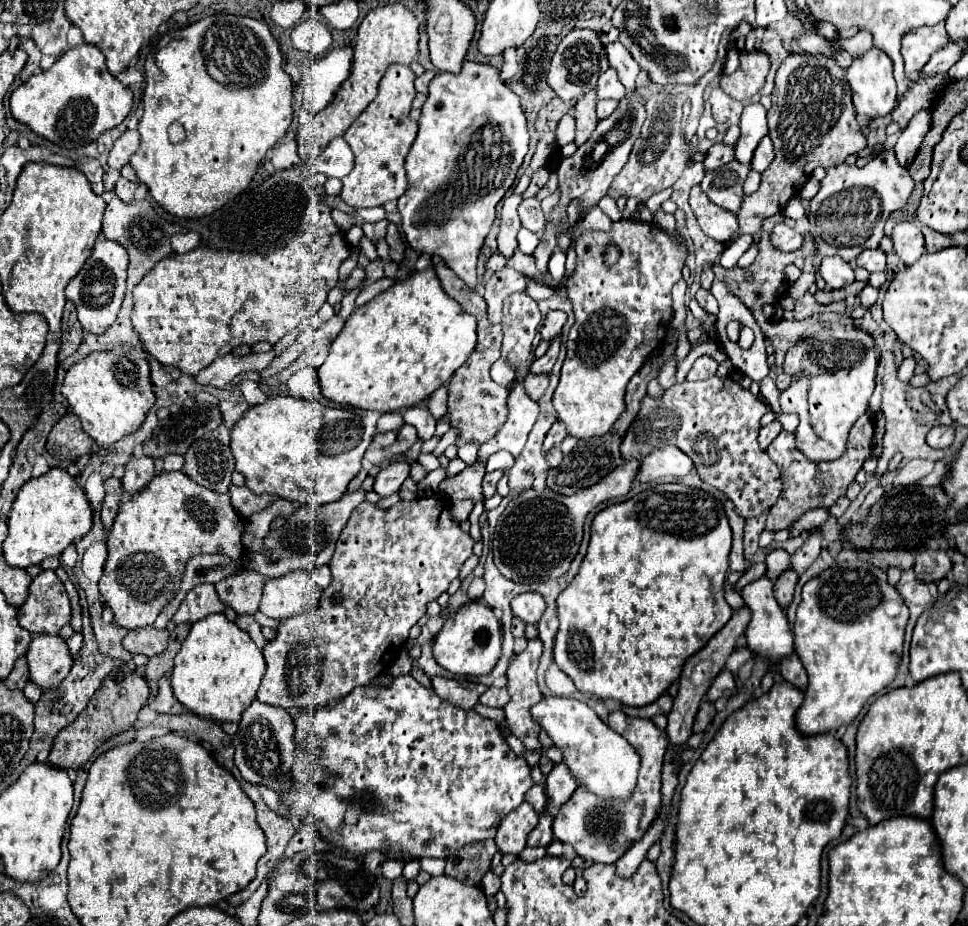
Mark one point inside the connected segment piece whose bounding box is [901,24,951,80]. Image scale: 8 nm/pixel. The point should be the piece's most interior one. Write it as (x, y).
(917, 46)

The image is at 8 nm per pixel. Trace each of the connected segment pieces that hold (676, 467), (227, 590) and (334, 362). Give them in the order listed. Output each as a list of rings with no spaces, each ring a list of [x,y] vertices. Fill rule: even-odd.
[[[665,446],[665,448],[653,450],[641,462],[637,478],[641,482],[665,478],[665,476],[681,478],[681,476],[689,474],[691,470],[693,470],[693,462],[691,462],[691,458],[685,452],[681,452],[677,446]]]
[[[243,570],[235,576],[229,576],[215,584],[219,598],[231,606],[237,614],[255,614],[259,600],[261,600],[261,588],[265,584],[265,576],[259,572]]]
[[[435,270],[413,272],[353,310],[319,368],[323,396],[377,412],[417,406],[471,356],[475,334],[477,320],[447,296]]]

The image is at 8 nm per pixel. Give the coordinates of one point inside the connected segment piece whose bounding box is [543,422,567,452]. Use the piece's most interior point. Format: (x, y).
(555, 436)

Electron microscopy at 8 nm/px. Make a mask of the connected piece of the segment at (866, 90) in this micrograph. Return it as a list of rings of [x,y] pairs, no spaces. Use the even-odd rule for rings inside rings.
[[[871,48],[865,56],[855,58],[853,64],[847,68],[847,80],[853,90],[853,104],[857,110],[857,116],[865,122],[875,118],[885,118],[893,112],[897,104],[897,86],[893,78],[893,62],[889,56],[877,48]]]

